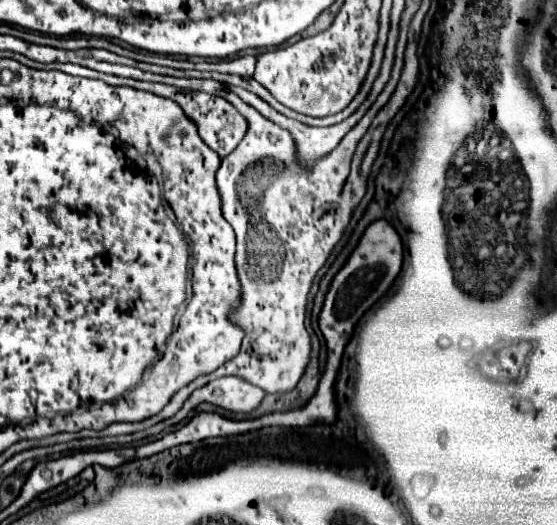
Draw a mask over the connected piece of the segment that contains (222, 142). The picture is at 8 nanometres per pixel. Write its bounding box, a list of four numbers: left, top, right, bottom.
[56,64,248,158]

